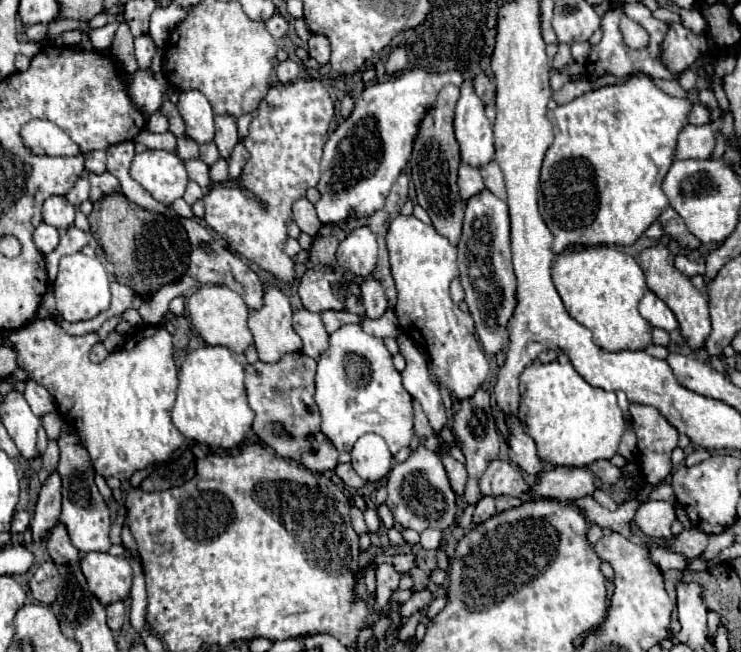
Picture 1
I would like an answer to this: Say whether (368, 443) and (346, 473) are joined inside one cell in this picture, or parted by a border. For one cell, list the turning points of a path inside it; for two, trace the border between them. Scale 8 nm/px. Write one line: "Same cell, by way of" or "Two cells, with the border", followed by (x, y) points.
Two cells, with the border (350, 463), (352, 464), (353, 470), (355, 470), (355, 472), (366, 483)

